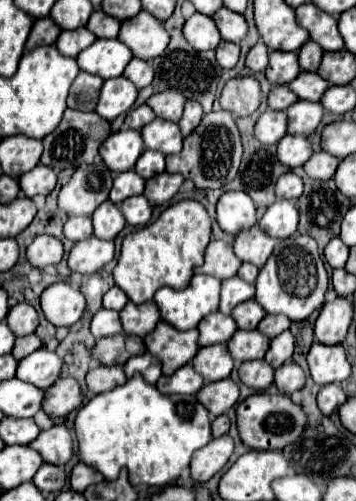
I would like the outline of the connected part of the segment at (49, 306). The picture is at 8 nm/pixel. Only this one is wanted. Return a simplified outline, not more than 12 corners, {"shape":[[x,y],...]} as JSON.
{"shape":[[61,281],[41,293],[55,327],[71,327],[85,311],[77,287]]}

